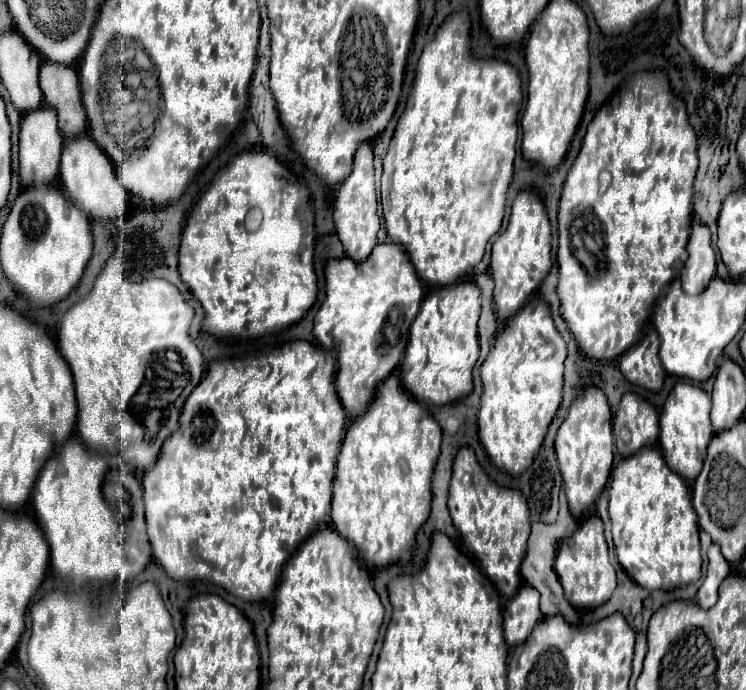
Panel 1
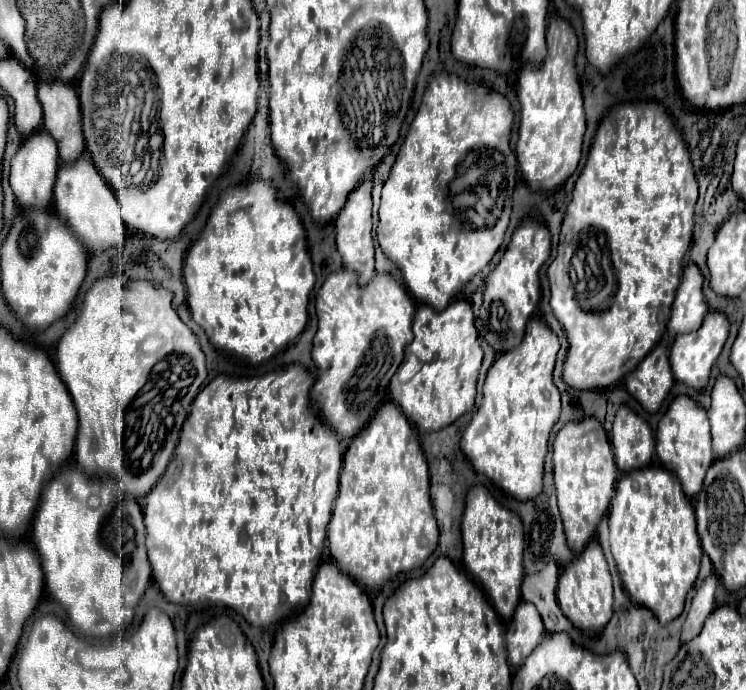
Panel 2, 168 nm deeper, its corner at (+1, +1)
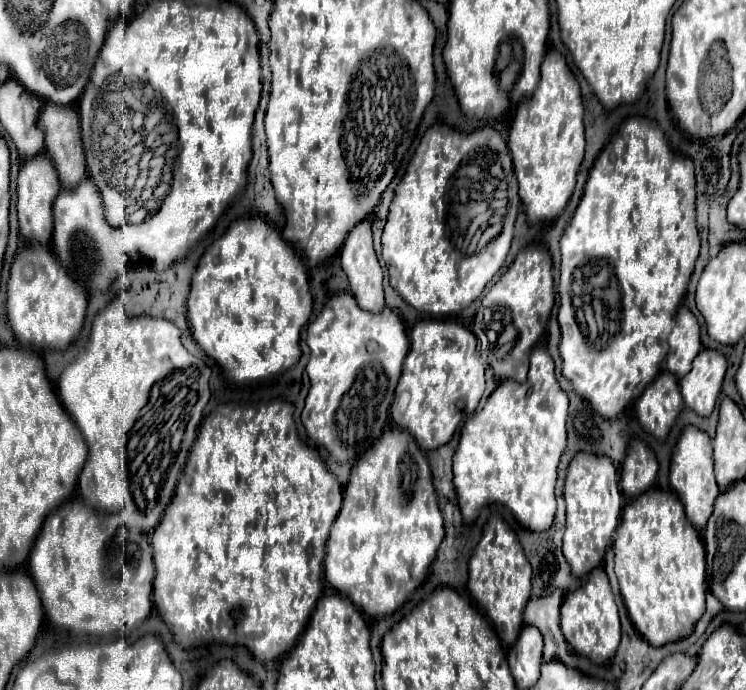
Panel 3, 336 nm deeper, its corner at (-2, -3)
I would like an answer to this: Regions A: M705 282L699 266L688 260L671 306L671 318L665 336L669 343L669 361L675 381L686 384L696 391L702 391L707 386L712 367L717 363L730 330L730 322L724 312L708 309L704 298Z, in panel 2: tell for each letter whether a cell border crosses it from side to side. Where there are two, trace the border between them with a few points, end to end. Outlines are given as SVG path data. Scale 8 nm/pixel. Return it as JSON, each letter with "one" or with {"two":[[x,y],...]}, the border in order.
{"A":{"two":[[709,310],[703,316],[697,328],[687,331],[682,335],[677,335],[668,341]]}}

